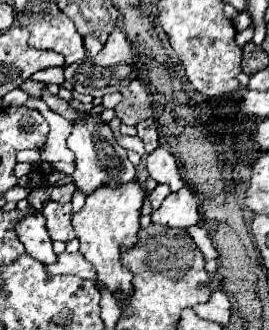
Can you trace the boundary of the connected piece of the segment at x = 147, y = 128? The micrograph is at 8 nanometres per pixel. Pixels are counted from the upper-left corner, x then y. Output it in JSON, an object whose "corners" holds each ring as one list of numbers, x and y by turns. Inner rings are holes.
{"corners":[[145,119,145,121,137,123,135,129,137,129,137,135,139,135,139,137,143,139,143,143,145,143,145,151,147,151,147,153,155,151,157,145,159,145,159,137,157,137,155,121,153,121,153,119]]}

